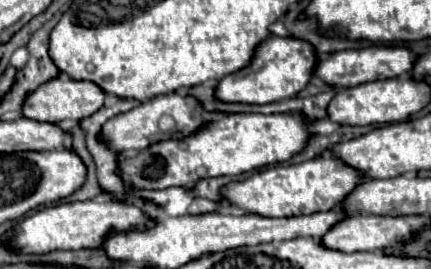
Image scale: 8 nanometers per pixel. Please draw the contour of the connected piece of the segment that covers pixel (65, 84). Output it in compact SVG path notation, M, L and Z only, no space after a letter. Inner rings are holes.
M60 73L55 79L39 85L35 91L31 91L23 105L21 105L21 115L27 119L35 119L39 123L61 123L63 119L85 119L87 115L93 115L101 105L103 105L105 93L95 87L91 81L75 81L69 79L65 73Z

